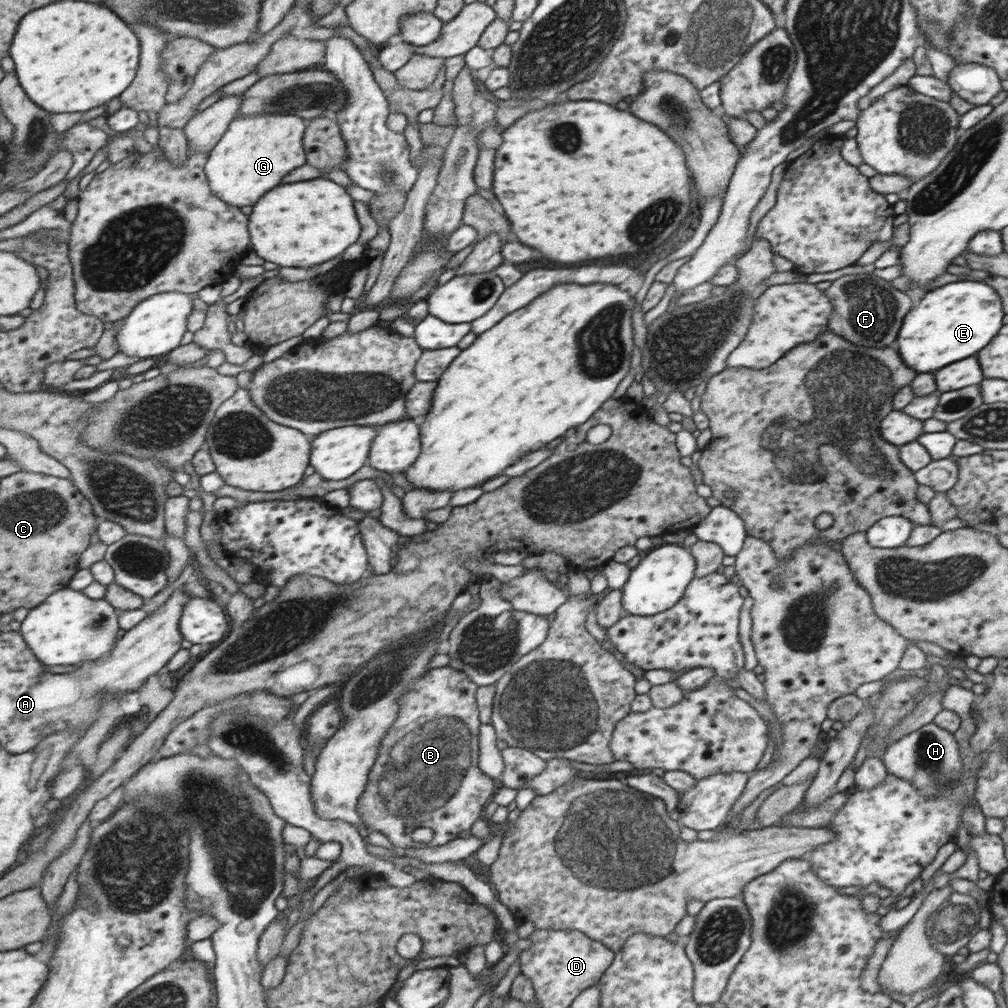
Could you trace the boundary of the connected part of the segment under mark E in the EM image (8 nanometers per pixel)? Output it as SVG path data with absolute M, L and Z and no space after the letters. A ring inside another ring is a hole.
M983 281L949 282L927 292L915 308L911 308L899 328L897 348L905 356L905 364L915 372L933 372L945 364L973 356L981 350L1003 326L1001 299L997 292Z

